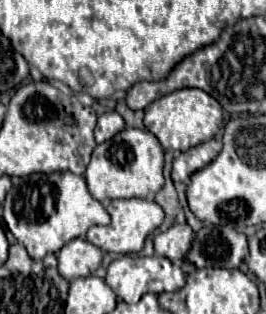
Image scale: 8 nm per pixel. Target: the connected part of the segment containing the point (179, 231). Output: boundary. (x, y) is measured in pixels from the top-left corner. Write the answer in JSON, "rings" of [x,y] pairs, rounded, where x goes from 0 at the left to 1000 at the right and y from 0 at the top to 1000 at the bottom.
{"rings":[[[650,713],[628,739],[583,752],[583,809],[673,841],[718,796],[726,732],[711,713]]]}

